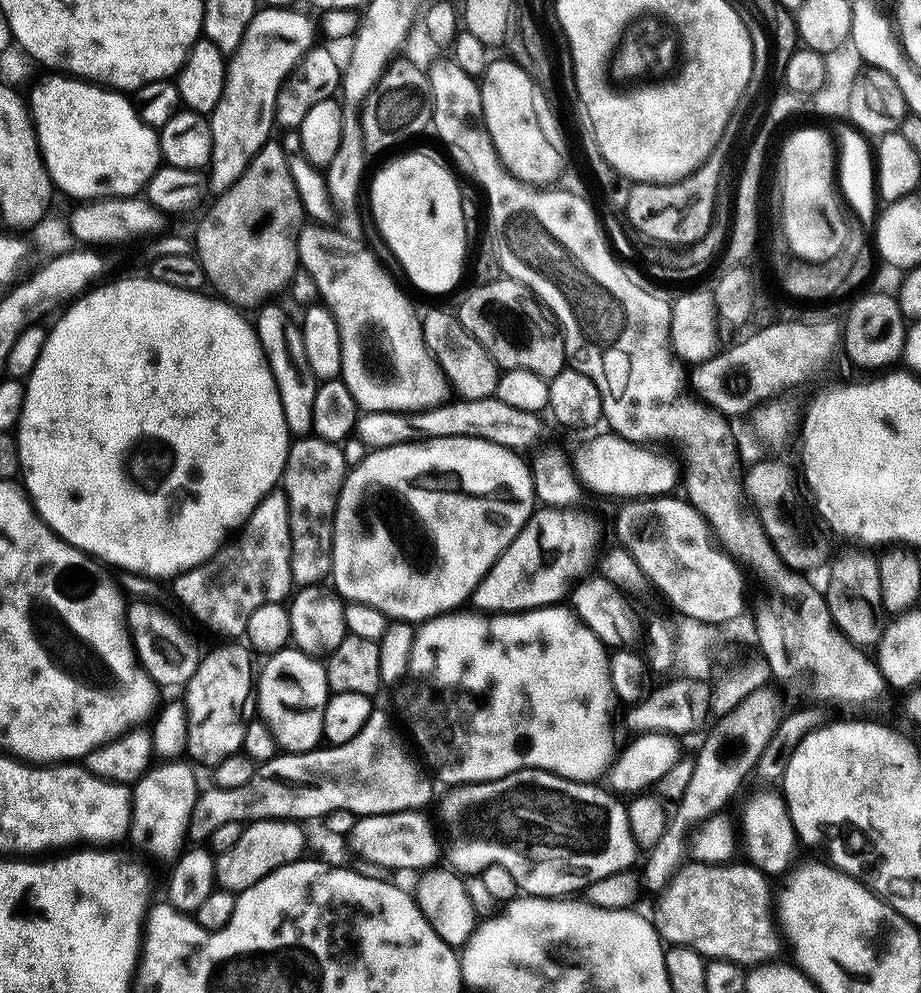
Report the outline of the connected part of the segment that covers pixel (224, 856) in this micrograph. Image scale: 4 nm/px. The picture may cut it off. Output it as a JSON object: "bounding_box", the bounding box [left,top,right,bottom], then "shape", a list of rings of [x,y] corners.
{"bounding_box":[216,820,305,893],"shape":[[[253,820],[242,830],[238,842],[230,850],[219,853],[216,862],[216,888],[225,892],[242,893],[254,882],[262,882],[266,874],[284,864],[292,864],[305,855],[304,832],[291,820]]]}

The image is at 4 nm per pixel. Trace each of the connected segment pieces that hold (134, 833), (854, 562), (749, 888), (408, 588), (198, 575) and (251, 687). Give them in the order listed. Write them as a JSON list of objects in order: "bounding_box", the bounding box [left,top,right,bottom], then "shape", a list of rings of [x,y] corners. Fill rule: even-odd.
[{"bounding_box":[130,763,198,861],"shape":[[[157,763],[149,768],[132,788],[130,840],[133,840],[146,855],[153,856],[156,860],[175,861],[186,844],[188,824],[192,821],[198,787],[196,788],[196,776],[192,773],[193,765],[184,763]]]},{"bounding_box":[826,552,882,645],"shape":[[[844,552],[835,560],[836,557],[827,569],[829,572],[826,599],[836,628],[851,644],[875,645],[882,631],[880,561],[875,555],[871,556],[868,552]]]},{"bounding_box":[654,862,782,966],"shape":[[[688,862],[677,871],[657,895],[660,897],[656,900],[654,923],[661,941],[681,948],[693,948],[705,958],[723,958],[741,966],[767,964],[775,957],[772,955],[779,950],[780,944],[782,948],[782,940],[774,923],[774,892],[768,889],[769,877],[747,862],[736,863]]]},{"bounding_box":[331,436,538,622],"shape":[[[433,436],[420,438],[415,442],[371,449],[358,466],[350,469],[344,478],[344,485],[336,503],[336,517],[334,518],[334,546],[332,547],[332,575],[331,583],[335,591],[345,601],[354,604],[369,604],[383,612],[385,616],[396,622],[423,622],[434,616],[442,616],[457,611],[463,600],[467,601],[472,592],[482,582],[484,575],[492,569],[494,562],[514,542],[514,538],[526,526],[531,518],[538,501],[531,467],[526,463],[519,451],[498,446],[494,442],[486,442],[482,438],[473,436]]]},{"bounding_box":[170,491,294,638],"shape":[[[272,491],[250,514],[235,539],[225,543],[205,564],[175,577],[170,587],[186,607],[200,608],[204,616],[216,612],[216,628],[224,638],[243,637],[246,622],[250,622],[250,614],[258,606],[287,601],[294,585],[290,570],[290,510],[284,491]]]},{"bounding_box":[182,642,257,766],"shape":[[[224,642],[213,652],[205,651],[200,657],[198,670],[183,689],[182,703],[188,715],[188,751],[197,765],[215,766],[242,749],[246,726],[253,719],[256,707],[257,673],[252,672],[253,653],[243,643]]]}]

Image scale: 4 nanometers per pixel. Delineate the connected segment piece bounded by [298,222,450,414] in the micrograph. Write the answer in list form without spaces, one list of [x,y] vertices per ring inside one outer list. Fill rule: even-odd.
[[[312,222],[300,229],[300,237],[298,238],[298,254],[300,255],[300,268],[308,272],[314,278],[314,282],[318,282],[318,290],[320,291],[320,300],[323,307],[326,307],[334,314],[334,322],[338,322],[338,334],[342,342],[342,366],[340,367],[340,376],[344,384],[349,388],[350,394],[356,400],[357,409],[364,412],[403,412],[405,414],[415,414],[417,412],[425,412],[430,408],[437,408],[440,404],[445,403],[450,396],[450,385],[447,377],[444,376],[443,370],[440,369],[438,362],[430,354],[430,350],[424,341],[422,334],[422,326],[420,325],[422,316],[414,305],[408,301],[408,296],[395,284],[393,273],[389,272],[387,267],[378,259],[375,252],[367,243],[364,244],[355,235],[337,230],[335,227],[324,228],[323,223]]]

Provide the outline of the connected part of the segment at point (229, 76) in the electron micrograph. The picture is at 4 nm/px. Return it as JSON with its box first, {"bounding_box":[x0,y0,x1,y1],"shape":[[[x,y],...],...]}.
{"bounding_box":[210,7,313,193],"shape":[[[261,7],[246,26],[238,46],[227,57],[226,86],[222,98],[210,114],[212,125],[212,162],[210,188],[213,193],[224,192],[250,166],[254,154],[269,143],[274,129],[276,99],[282,82],[295,68],[296,63],[313,47],[312,24],[300,12],[288,8]]]}

